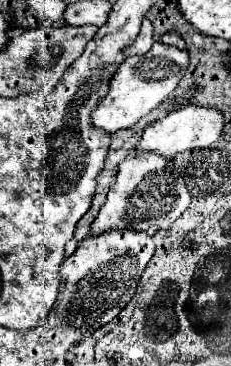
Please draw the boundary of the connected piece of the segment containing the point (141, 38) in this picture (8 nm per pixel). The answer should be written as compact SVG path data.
M143 19L141 31L139 31L135 43L125 49L125 55L143 55L143 53L147 53L151 49L153 41L155 41L153 39L153 25L147 19Z

